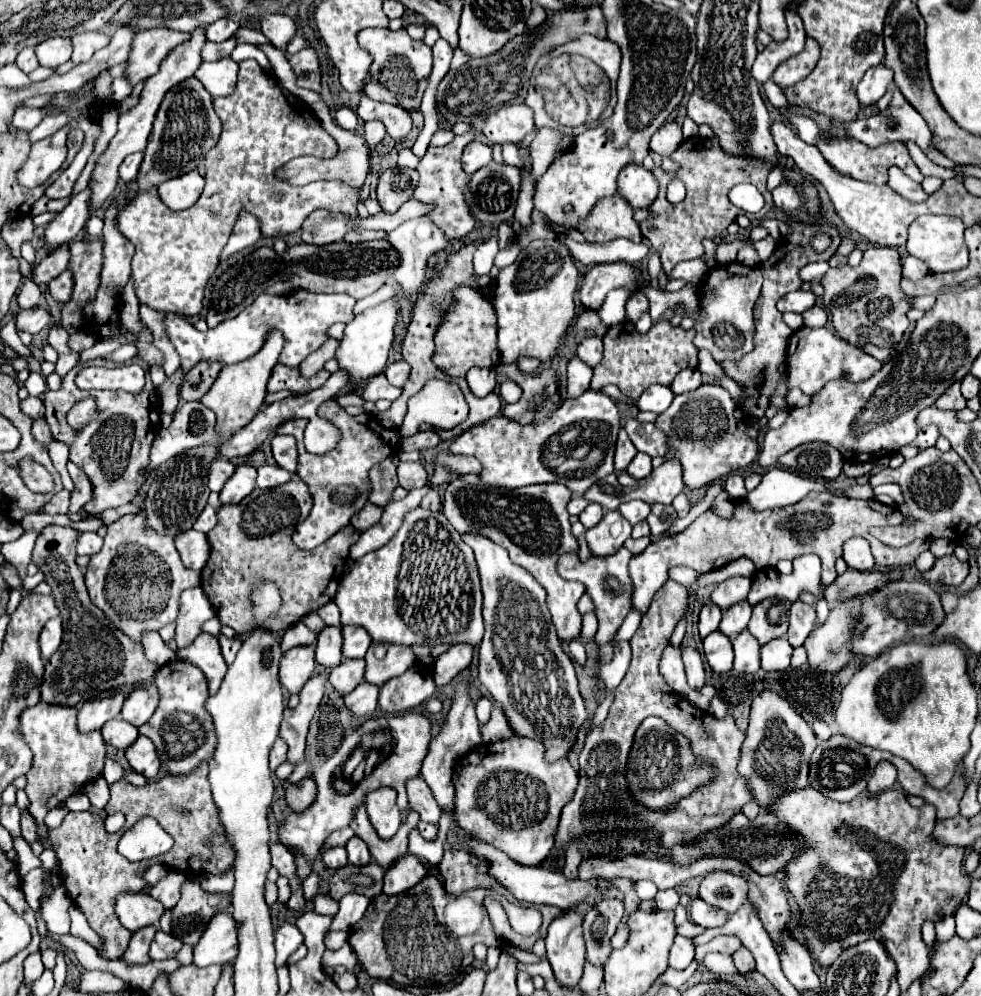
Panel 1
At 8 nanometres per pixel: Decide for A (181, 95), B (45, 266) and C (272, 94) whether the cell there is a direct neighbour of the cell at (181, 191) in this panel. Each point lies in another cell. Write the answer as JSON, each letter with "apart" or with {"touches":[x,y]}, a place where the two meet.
{"A":{"touches":[176,176]},"B":"apart","C":{"touches":[175,210]}}

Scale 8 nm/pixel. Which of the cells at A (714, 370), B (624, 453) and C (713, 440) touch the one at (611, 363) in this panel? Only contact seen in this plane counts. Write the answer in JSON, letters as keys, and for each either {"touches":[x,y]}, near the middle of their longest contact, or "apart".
{"A":{"touches":[697,359]},"B":"apart","C":{"touches":[652,384]}}

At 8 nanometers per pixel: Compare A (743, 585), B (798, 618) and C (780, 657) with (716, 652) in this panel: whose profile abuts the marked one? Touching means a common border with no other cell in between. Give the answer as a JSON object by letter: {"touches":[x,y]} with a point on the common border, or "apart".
{"A":"apart","B":"apart","C":"apart"}

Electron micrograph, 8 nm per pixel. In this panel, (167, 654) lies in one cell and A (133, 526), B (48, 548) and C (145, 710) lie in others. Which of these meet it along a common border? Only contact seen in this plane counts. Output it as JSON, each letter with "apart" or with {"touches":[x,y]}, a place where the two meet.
{"A":{"touches":[148,633]},"B":{"touches":[147,657]},"C":"apart"}

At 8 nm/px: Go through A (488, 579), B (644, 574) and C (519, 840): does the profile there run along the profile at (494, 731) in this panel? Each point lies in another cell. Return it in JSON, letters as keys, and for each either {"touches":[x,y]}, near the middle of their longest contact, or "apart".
{"A":{"touches":[505,717]},"B":"apart","C":{"touches":[498,740]}}

